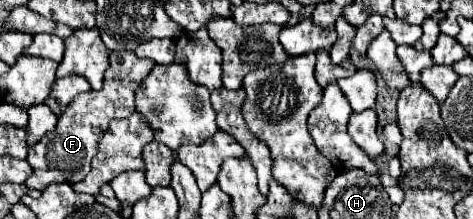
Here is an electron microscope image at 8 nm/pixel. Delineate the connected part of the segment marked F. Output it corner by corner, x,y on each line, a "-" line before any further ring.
112,51
110,53
110,69
104,77
104,87
100,91
88,91
78,95
68,109
58,117
58,125
54,131
44,135
40,143
28,147
28,163
34,173
26,179
28,189
40,189
52,183
76,183
84,179
90,171
90,163
98,151
98,139
108,131
114,119
124,119
136,109
136,87
154,67
152,59
140,59
134,51

